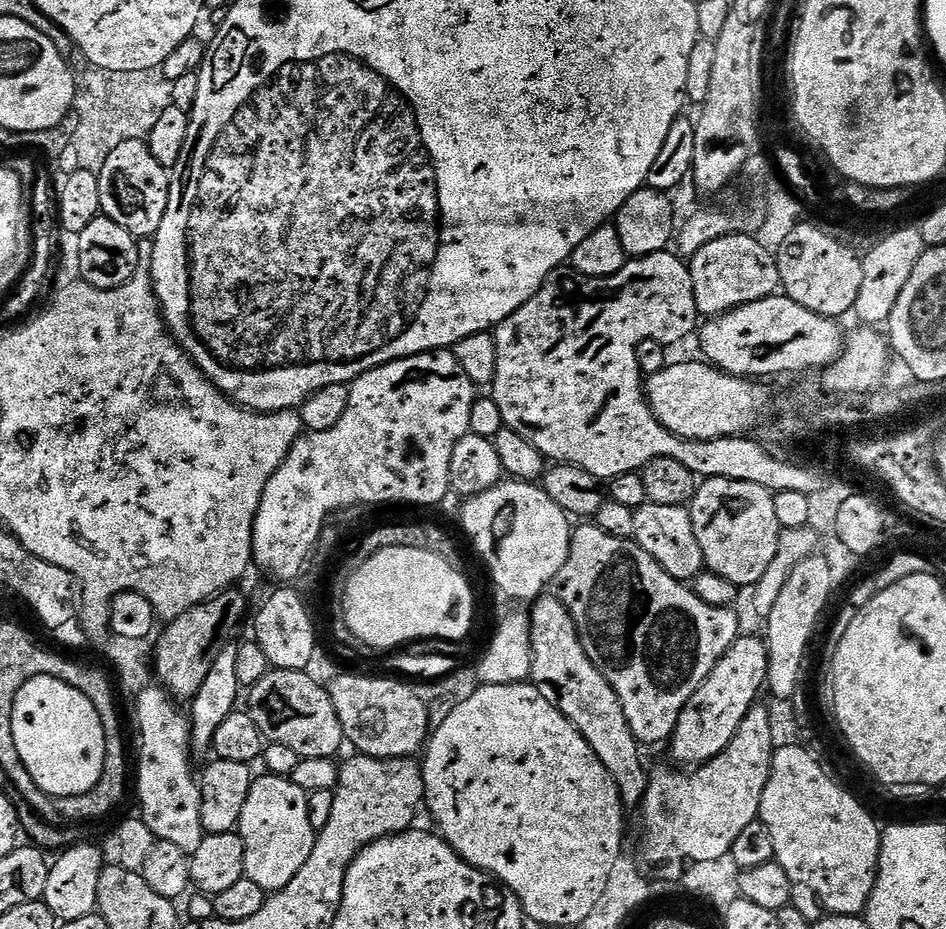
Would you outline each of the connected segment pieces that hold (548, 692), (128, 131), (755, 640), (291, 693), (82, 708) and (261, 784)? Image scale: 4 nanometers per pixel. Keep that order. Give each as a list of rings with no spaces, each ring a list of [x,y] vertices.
[[[545,594],[531,605],[528,633],[532,643],[531,683],[580,731],[590,750],[598,754],[602,766],[606,766],[618,786],[625,809],[635,809],[644,799],[649,777],[640,761],[641,745],[626,722],[618,694],[614,694],[610,682],[590,662],[586,650],[582,650],[574,618],[559,595]]]
[[[91,66],[85,69],[84,73],[81,71],[76,77],[76,100],[72,104],[72,111],[76,112],[76,150],[71,153],[70,162],[84,164],[84,172],[99,173],[108,155],[118,146],[122,146],[122,142],[145,139],[145,125],[140,125],[140,107],[148,108],[153,104],[157,113],[172,107],[172,85],[160,68],[125,72],[111,72]]]
[[[741,635],[726,650],[724,657],[714,666],[714,670],[702,682],[702,686],[686,702],[672,731],[670,747],[672,756],[680,766],[699,766],[713,760],[734,738],[738,726],[746,714],[757,703],[760,688],[765,687],[768,678],[768,646],[756,636]]]
[[[295,668],[269,670],[247,693],[246,708],[265,741],[290,746],[301,760],[332,760],[338,757],[340,747],[346,744],[342,722],[338,718],[338,710],[334,710],[327,687],[308,674]]]
[[[52,677],[26,681],[13,702],[12,737],[30,778],[51,796],[77,796],[98,786],[106,762],[104,723],[86,695]]]
[[[271,774],[257,775],[250,786],[250,794],[242,806],[242,814],[238,821],[238,835],[244,843],[244,875],[250,882],[258,882],[265,893],[279,892],[287,886],[290,878],[306,866],[306,858],[310,858],[310,850],[314,850],[316,833],[314,826],[310,826],[310,806],[308,798],[310,793],[298,786],[286,776]]]

